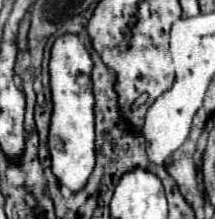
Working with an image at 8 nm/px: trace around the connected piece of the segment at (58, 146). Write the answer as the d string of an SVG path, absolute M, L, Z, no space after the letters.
M76 34L58 36L50 52L50 90L52 90L52 118L48 134L48 150L54 176L78 192L88 182L96 162L94 152L94 94L92 94L92 60Z

